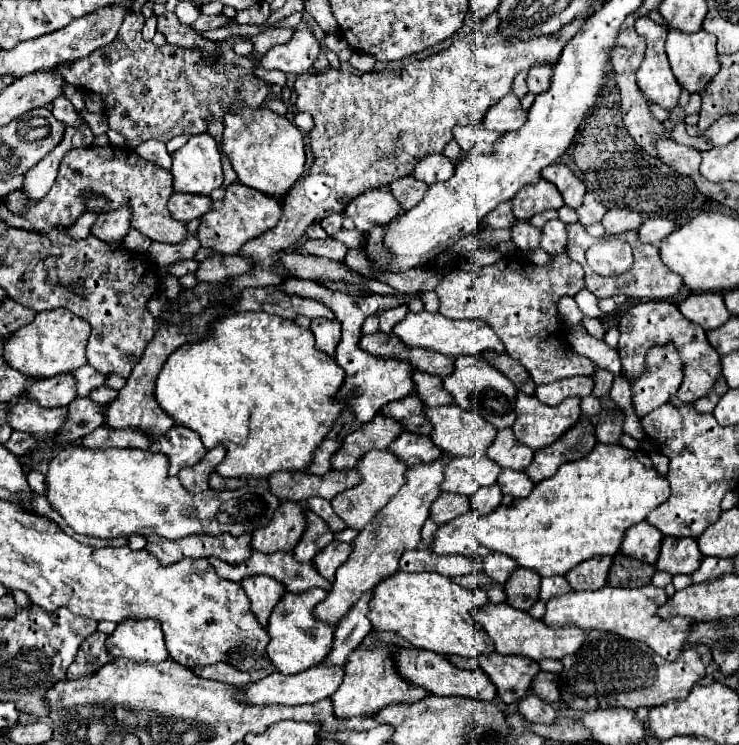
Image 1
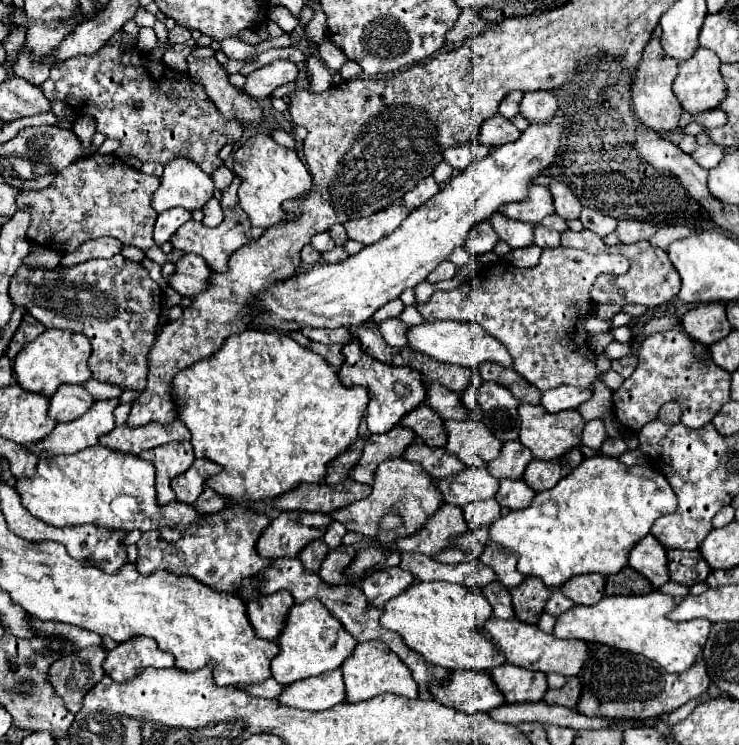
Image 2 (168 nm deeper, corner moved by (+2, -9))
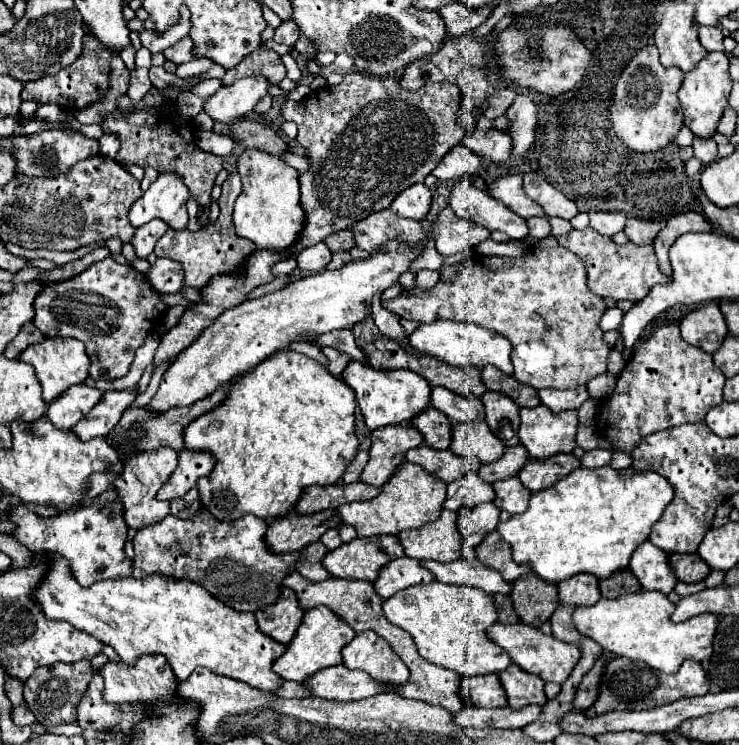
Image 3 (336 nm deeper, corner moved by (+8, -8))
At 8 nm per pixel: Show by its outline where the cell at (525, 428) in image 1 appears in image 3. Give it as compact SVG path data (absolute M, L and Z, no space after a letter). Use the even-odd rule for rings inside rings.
M542 404L536 408L520 408L518 438L530 458L546 460L562 452L570 454L576 448L576 426L576 410L554 414Z

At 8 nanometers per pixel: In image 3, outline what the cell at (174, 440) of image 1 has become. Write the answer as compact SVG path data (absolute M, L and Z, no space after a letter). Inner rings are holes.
M160 446L156 450L146 450L146 452L136 452L126 460L124 472L114 480L114 486L118 486L118 492L124 504L124 520L130 528L140 530L170 514L169 501L156 500L156 492L164 486L164 482L170 478L176 466L178 466L178 452L168 446Z

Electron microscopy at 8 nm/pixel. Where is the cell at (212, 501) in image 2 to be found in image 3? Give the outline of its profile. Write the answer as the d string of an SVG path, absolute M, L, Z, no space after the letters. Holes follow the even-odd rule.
M192 488L182 498L170 500L170 508L172 508L170 514L176 516L176 518L192 518L202 508L202 502L200 502L200 496L198 496L198 488Z

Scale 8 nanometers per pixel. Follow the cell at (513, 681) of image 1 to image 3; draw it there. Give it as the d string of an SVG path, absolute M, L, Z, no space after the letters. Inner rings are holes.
M510 664L504 672L498 674L506 696L508 696L508 706L526 706L526 702L538 702L540 706L546 704L546 694L544 694L544 680L524 672L516 664Z

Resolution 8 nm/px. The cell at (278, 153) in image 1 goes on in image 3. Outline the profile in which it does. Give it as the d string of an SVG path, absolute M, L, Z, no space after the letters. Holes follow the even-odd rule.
M258 148L244 150L236 160L236 170L242 178L242 192L234 204L236 232L244 238L250 238L258 248L280 252L292 246L304 226L304 210L300 208L298 170L284 164L278 156Z

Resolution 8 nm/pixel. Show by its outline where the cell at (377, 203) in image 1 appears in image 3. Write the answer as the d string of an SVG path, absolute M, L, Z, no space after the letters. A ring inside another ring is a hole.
M392 210L374 212L368 218L356 222L350 230L354 234L356 246L366 252L380 250L380 246L384 242L394 240L394 238L406 240L412 244L418 244L426 238L420 222L410 220L410 218L402 218L402 216L394 214Z

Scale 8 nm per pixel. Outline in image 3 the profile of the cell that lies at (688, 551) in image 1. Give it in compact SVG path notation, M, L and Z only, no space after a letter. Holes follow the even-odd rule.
M670 554L668 560L680 582L700 582L710 574L710 568L698 554Z

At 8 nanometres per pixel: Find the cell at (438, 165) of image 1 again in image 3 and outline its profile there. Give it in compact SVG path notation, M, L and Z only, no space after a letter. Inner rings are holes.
M414 184L406 188L402 194L398 194L398 198L394 198L390 210L404 218L422 220L430 210L430 202L432 202L430 190L424 184Z

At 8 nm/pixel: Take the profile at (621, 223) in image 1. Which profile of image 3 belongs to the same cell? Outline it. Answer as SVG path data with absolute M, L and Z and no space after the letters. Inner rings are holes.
M630 218L624 226L624 234L628 236L630 242L634 244L650 244L652 238L662 230L664 222L656 220L640 220L640 218Z

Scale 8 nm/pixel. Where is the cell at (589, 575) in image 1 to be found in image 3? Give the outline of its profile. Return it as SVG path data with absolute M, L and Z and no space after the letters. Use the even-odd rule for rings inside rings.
M576 574L572 578L558 582L556 586L558 586L558 596L562 604L590 606L602 598L598 590L598 580L592 574Z

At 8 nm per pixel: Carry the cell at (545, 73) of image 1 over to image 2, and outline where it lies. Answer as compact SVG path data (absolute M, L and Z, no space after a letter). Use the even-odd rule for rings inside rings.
M528 91L520 103L520 115L530 123L548 123L556 113L556 99L550 91Z

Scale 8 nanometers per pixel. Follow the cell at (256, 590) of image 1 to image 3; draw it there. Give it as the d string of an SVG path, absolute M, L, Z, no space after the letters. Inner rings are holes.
M290 588L280 592L280 598L266 606L264 610L256 612L258 628L280 644L288 644L304 616L304 610L298 606L296 594Z

